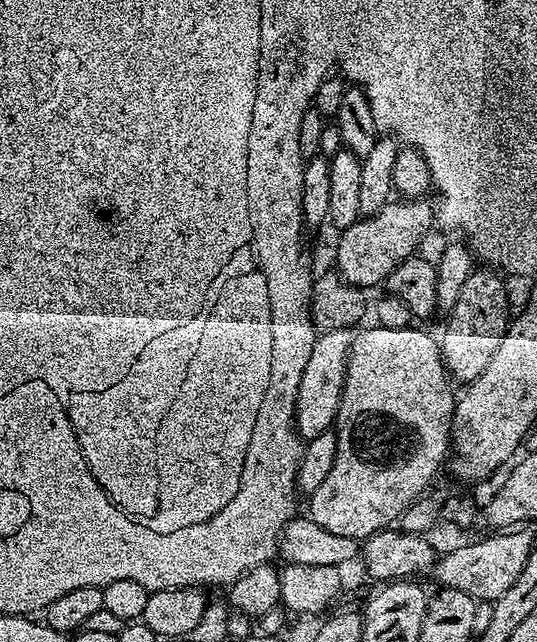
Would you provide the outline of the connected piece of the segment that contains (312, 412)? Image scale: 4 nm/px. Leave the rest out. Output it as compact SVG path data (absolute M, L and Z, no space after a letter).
M326 330L316 336L302 382L298 385L296 404L296 431L301 441L318 438L318 434L329 431L336 423L338 406L344 389L344 366L348 358L350 336L344 330Z

